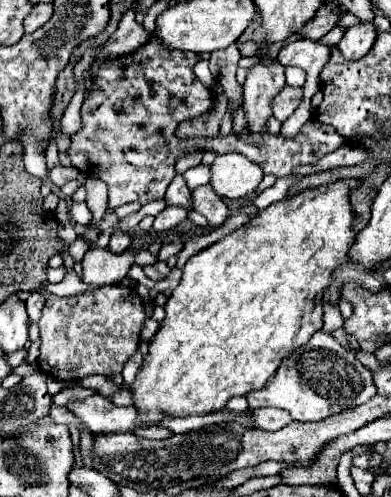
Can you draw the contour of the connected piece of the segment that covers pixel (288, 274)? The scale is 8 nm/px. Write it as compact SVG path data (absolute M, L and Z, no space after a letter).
M356 178L338 180L274 202L266 210L258 210L248 224L186 262L182 280L164 306L166 318L148 342L148 354L136 380L126 386L132 392L134 408L142 414L136 420L138 428L158 426L164 416L176 418L224 410L230 398L260 390L284 356L306 344L322 328L322 290L330 286L332 272L346 264L348 248L354 242L354 212L348 204L348 194L356 186Z

